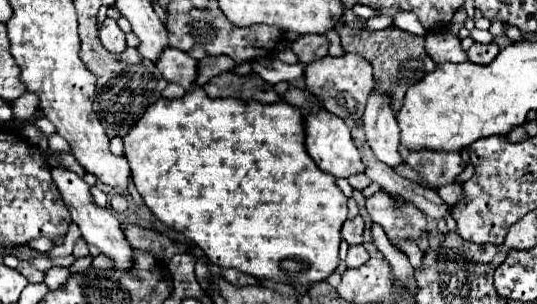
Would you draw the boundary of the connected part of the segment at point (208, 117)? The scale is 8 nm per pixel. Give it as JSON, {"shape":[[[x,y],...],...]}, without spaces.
{"shape":[[[193,88],[183,98],[177,98],[177,100],[159,98],[159,102],[149,106],[143,118],[123,138],[123,144],[125,144],[125,158],[133,170],[135,186],[139,194],[143,196],[145,204],[165,226],[181,232],[191,242],[195,242],[205,252],[211,264],[221,266],[221,268],[237,268],[257,278],[271,278],[271,280],[291,284],[291,286],[315,284],[335,272],[339,264],[341,226],[347,220],[347,196],[339,190],[339,186],[335,184],[335,178],[331,174],[321,172],[317,164],[309,158],[307,148],[305,148],[305,116],[301,114],[299,108],[285,104],[285,102],[265,106],[255,100],[243,102],[237,98],[209,98],[203,88]]]}

